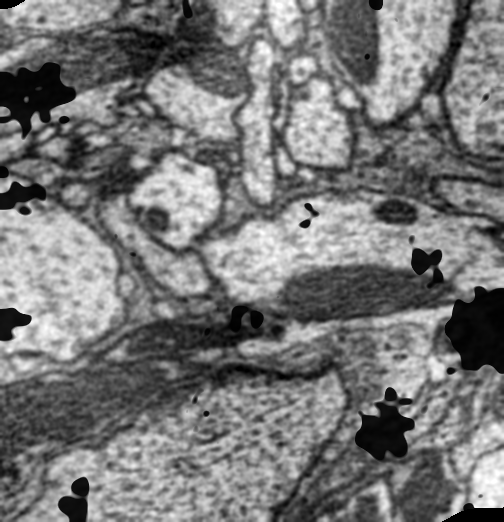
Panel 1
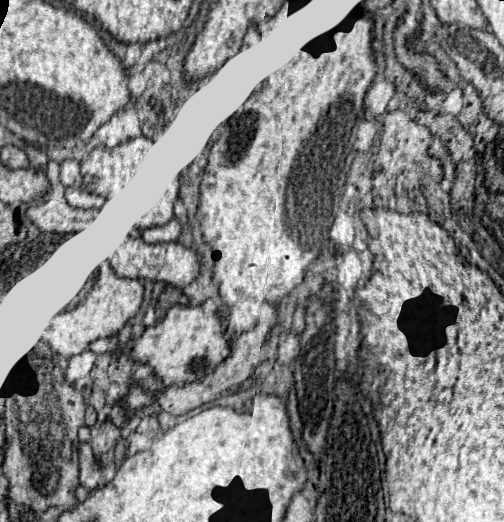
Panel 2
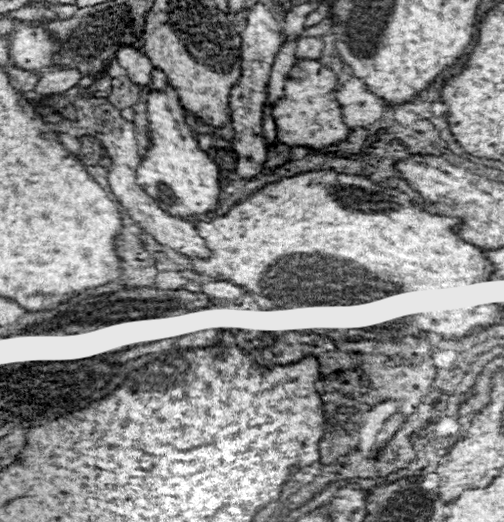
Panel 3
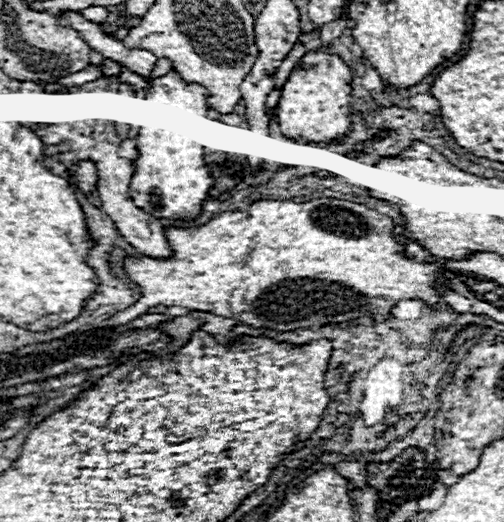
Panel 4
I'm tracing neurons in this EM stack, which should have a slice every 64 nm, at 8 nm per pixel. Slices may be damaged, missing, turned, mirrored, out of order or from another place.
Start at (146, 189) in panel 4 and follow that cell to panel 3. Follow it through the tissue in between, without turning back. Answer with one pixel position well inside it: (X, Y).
(184, 181)

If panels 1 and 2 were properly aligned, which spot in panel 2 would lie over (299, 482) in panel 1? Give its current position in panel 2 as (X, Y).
(503, 289)

